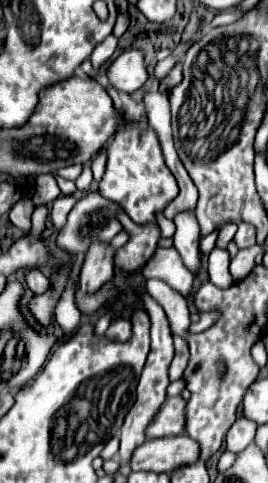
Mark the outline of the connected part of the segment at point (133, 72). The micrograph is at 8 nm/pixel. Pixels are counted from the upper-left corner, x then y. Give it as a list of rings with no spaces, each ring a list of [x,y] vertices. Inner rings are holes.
[[[129,49],[129,51],[121,53],[111,63],[111,67],[107,71],[107,77],[123,93],[133,93],[139,87],[143,87],[145,81],[147,81],[147,77],[149,77],[143,51]]]

